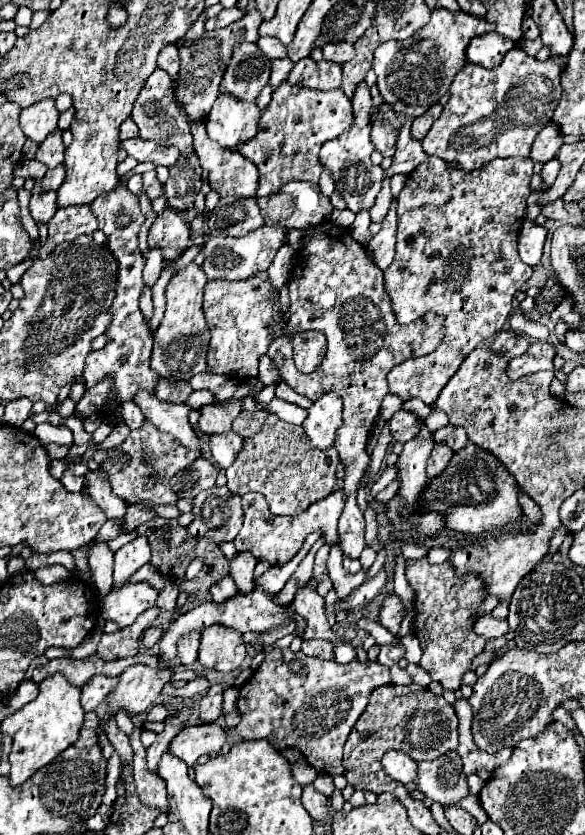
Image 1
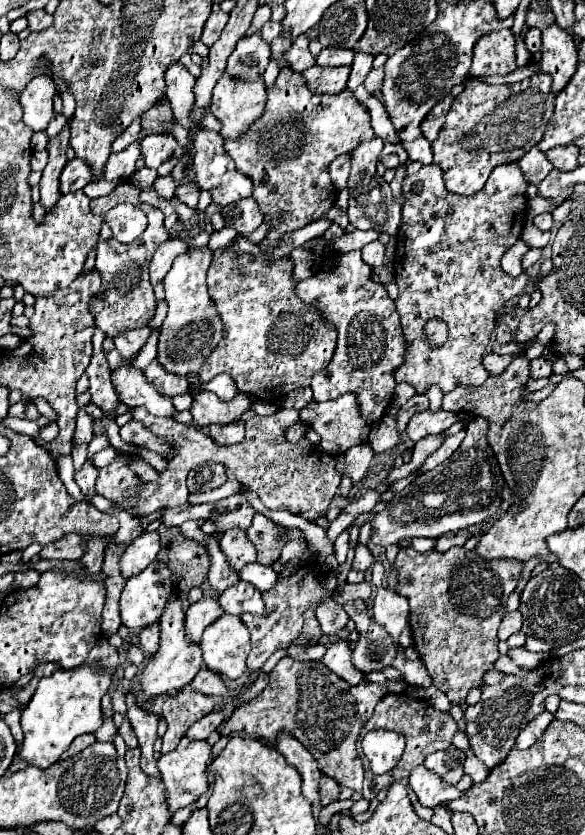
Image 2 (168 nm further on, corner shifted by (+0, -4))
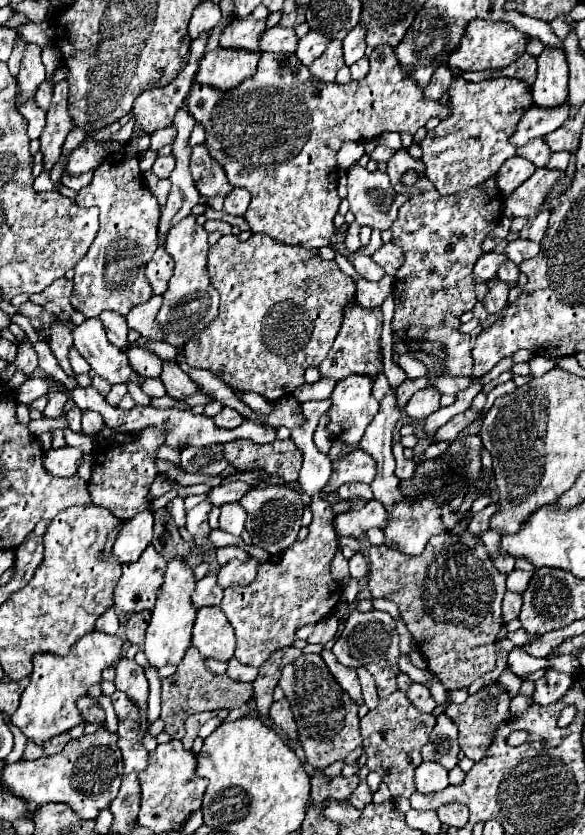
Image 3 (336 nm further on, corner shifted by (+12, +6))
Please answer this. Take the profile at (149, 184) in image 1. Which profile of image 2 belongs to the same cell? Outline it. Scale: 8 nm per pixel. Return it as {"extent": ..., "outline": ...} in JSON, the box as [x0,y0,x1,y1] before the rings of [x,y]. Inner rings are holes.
{"extent":[153,176,175,200],"outline":[[[171,176],[155,178],[153,188],[155,188],[155,192],[157,192],[161,198],[165,198],[165,200],[171,200],[171,196],[175,194],[175,182],[171,180]]]}

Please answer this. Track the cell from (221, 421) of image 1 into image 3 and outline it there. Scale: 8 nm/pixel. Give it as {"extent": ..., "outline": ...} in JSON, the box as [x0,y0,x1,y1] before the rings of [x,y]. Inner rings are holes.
{"extent":[161,360,197,402],"outline":[[[165,360],[163,362],[163,372],[161,372],[161,382],[167,390],[167,396],[183,402],[185,398],[197,394],[197,384],[191,382],[191,378],[179,368],[177,362],[173,360]]]}

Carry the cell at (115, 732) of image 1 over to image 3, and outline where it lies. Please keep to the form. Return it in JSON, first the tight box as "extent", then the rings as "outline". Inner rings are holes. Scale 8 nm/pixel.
{"extent":[111,690,139,720],"outline":[[[119,690],[111,696],[113,698],[113,706],[115,706],[115,712],[121,720],[137,720],[139,714],[137,714],[137,706],[133,706],[133,702],[129,702],[127,694],[121,694]]]}

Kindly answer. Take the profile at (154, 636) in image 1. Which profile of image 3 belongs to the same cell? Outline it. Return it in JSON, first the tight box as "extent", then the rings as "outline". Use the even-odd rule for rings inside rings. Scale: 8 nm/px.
{"extent":[125,610,151,646],"outline":[[[143,610],[137,614],[131,614],[127,624],[125,624],[125,636],[131,644],[143,646],[145,642],[145,630],[149,626],[149,618],[151,618],[151,610]]]}

